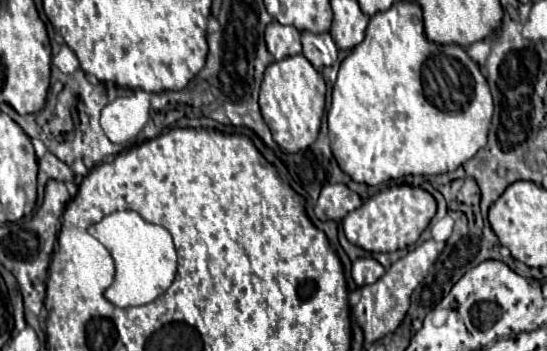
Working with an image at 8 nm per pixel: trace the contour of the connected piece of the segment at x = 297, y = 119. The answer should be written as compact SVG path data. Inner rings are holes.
M292 55L266 67L260 89L260 111L272 131L274 141L284 151L296 153L316 141L324 115L324 95L326 83L304 55Z

